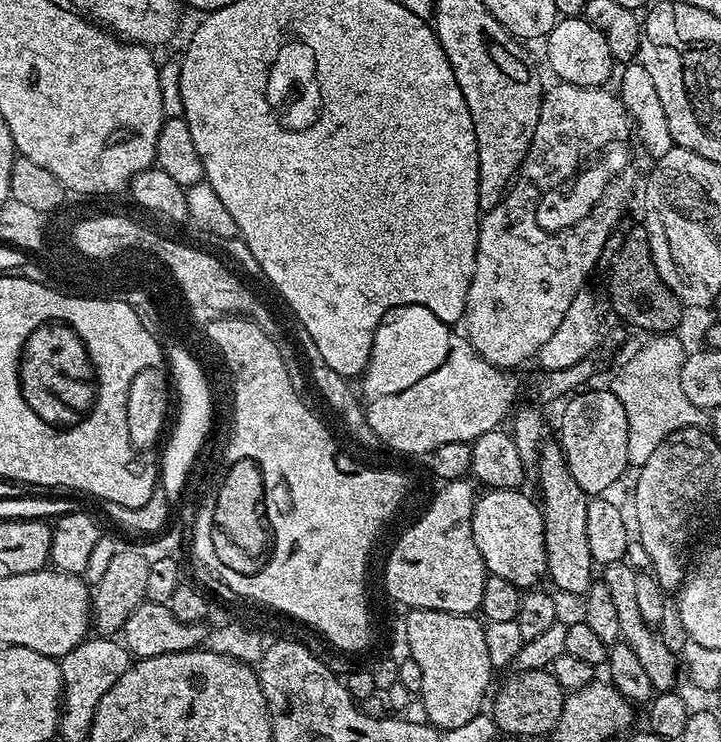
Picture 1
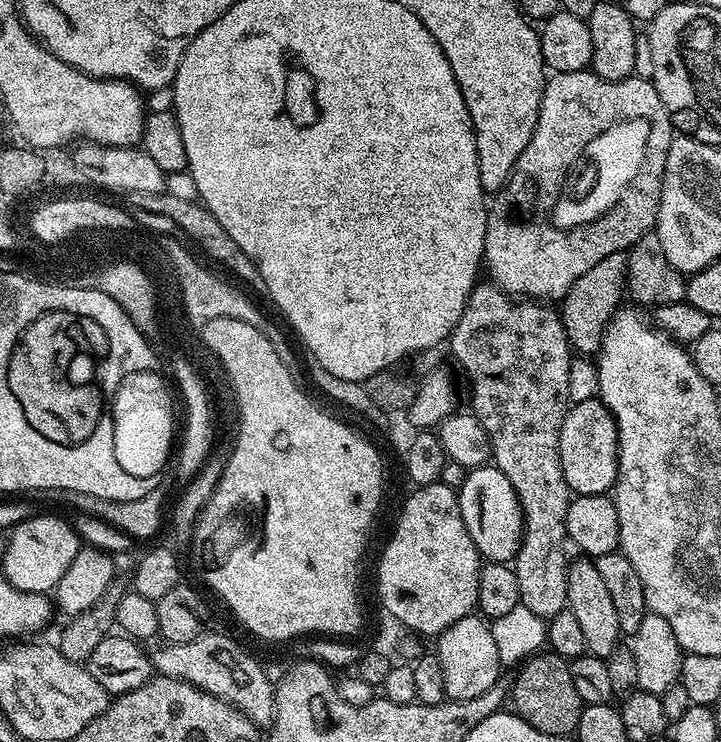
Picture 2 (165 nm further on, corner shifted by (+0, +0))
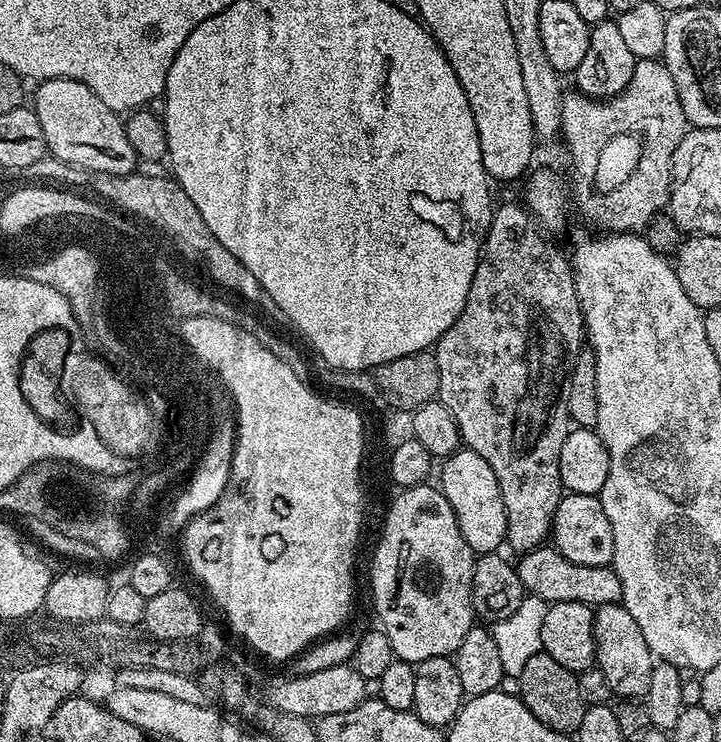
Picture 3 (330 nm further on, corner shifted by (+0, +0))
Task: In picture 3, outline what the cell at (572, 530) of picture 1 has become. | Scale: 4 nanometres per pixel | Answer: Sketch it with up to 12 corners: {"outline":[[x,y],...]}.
{"outline":[[623,603],[595,609],[595,667],[611,695],[644,698],[654,657]]}

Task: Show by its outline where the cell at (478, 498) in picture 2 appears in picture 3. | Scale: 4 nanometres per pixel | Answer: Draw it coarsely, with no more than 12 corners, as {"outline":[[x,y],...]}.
{"outline":[[443,457],[438,487],[477,554],[505,543],[506,506],[490,462]]}

